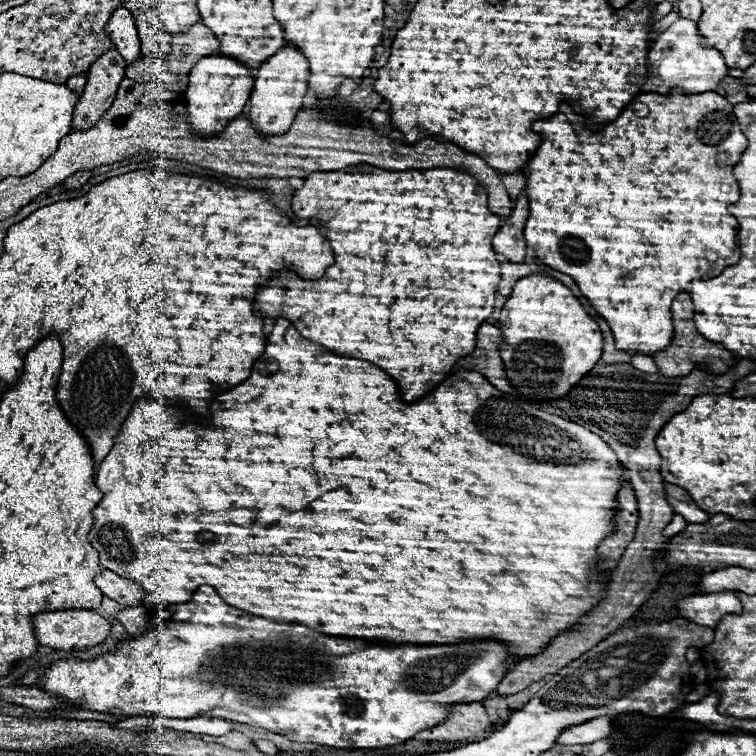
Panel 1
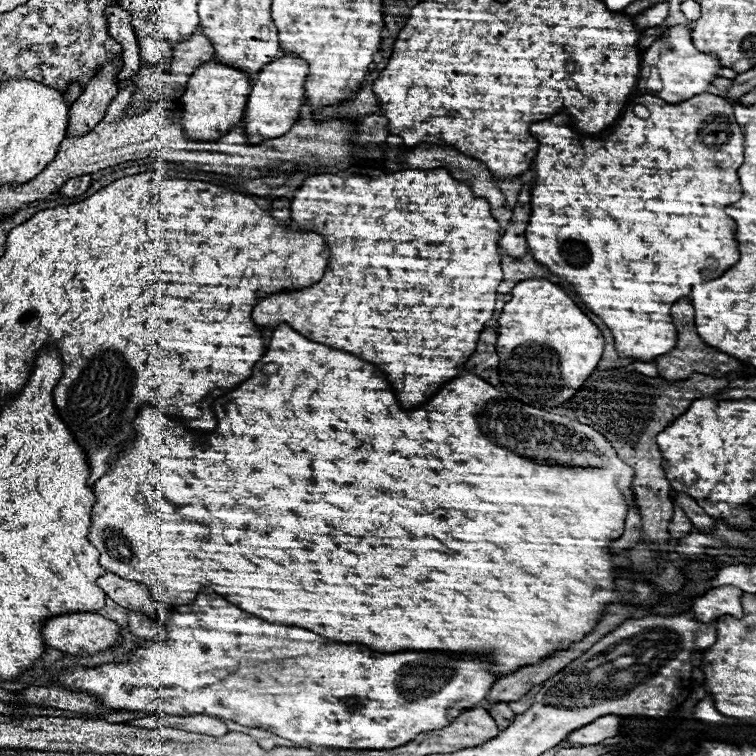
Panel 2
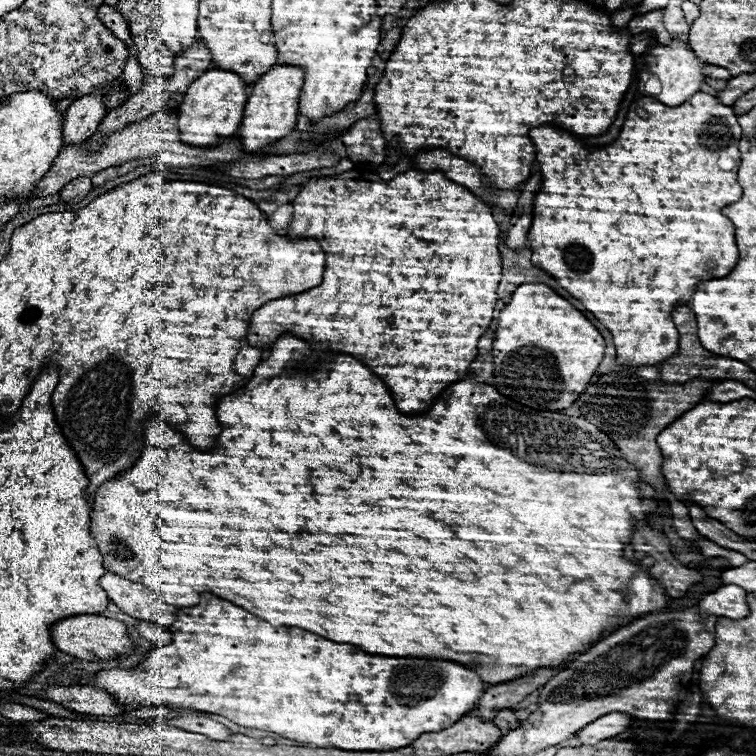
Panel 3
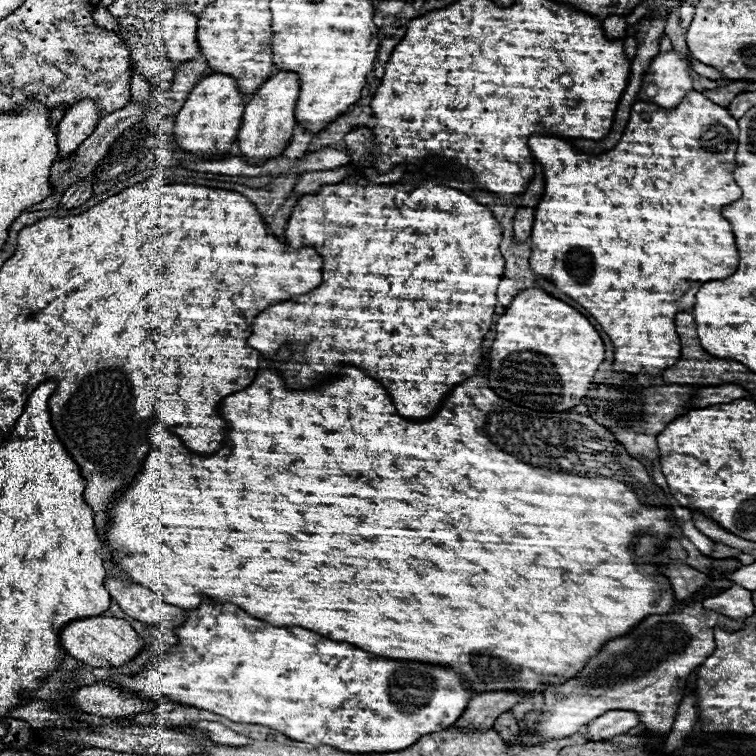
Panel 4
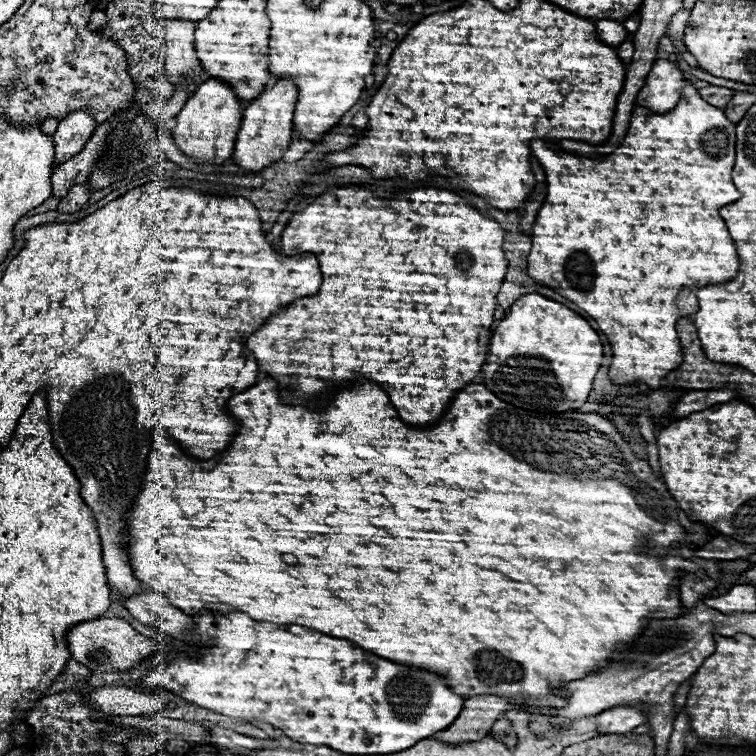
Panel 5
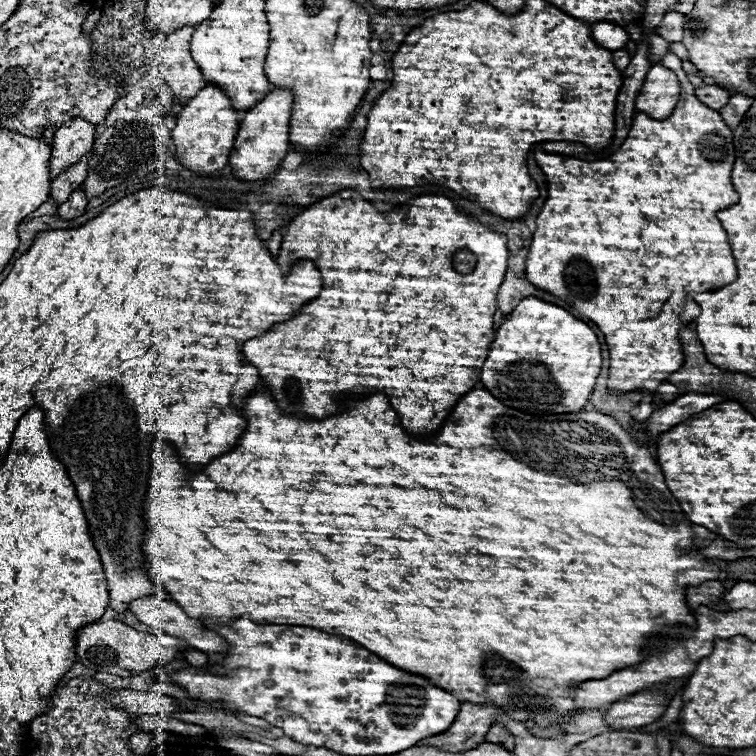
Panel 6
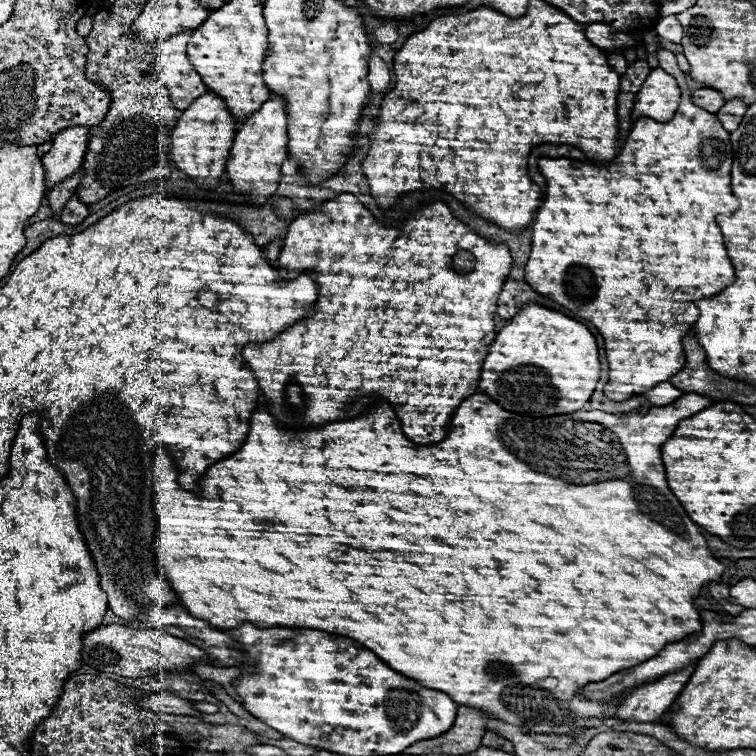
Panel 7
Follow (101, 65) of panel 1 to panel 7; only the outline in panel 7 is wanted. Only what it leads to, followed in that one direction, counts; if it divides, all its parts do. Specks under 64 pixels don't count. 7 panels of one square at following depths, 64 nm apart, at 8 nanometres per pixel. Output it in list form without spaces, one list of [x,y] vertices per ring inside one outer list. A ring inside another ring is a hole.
[[[66,128],[62,130],[52,148],[42,156],[44,166],[44,182],[46,188],[52,190],[60,180],[66,180],[82,166],[82,158],[88,146],[88,128]]]

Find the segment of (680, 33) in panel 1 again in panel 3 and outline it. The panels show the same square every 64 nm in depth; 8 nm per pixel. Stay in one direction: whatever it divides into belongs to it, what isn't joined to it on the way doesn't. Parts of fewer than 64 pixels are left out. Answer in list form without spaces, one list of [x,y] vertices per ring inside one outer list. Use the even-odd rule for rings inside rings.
[[[672,40],[670,46],[652,48],[652,52],[644,60],[646,60],[646,68],[662,82],[662,92],[656,96],[656,100],[666,106],[680,106],[684,100],[688,100],[692,94],[700,90],[700,84],[706,78],[702,74],[702,66],[706,64],[696,58],[696,54],[690,50],[686,42],[680,40]]]

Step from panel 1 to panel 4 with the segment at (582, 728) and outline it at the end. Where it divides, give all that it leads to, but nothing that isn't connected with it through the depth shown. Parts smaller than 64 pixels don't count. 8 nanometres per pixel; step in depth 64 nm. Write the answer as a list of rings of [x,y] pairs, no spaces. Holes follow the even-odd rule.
[[[612,710],[590,722],[588,736],[590,736],[590,740],[604,740],[608,736],[618,736],[620,732],[628,732],[630,728],[634,728],[638,724],[640,724],[640,718],[636,712]]]

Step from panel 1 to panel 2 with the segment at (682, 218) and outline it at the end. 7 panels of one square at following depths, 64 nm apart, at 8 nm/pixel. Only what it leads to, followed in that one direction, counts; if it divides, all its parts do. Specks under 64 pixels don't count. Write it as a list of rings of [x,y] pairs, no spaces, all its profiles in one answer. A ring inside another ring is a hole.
[[[708,92],[696,94],[694,98],[684,100],[680,104],[668,104],[668,102],[660,100],[658,96],[638,96],[630,102],[630,106],[624,112],[616,130],[604,140],[578,136],[576,130],[572,128],[572,124],[568,122],[566,112],[556,114],[550,120],[532,124],[530,132],[532,132],[532,136],[536,136],[538,144],[540,144],[538,156],[534,160],[536,162],[536,184],[532,188],[532,216],[530,216],[530,222],[526,228],[526,240],[528,240],[528,248],[534,256],[534,260],[538,264],[546,266],[552,274],[566,280],[572,286],[572,290],[582,298],[582,302],[612,330],[614,344],[616,344],[620,358],[654,362],[656,356],[662,356],[664,352],[670,352],[676,346],[676,328],[670,318],[670,306],[680,298],[688,298],[690,288],[694,284],[708,282],[712,278],[722,276],[738,260],[736,222],[724,212],[726,206],[730,206],[742,198],[742,188],[740,188],[736,172],[742,164],[744,146],[742,146],[742,130],[734,120],[732,104],[726,102],[724,98],[708,94]],[[634,104],[644,104],[650,110],[650,118],[642,120],[642,118],[634,116],[632,114]]]

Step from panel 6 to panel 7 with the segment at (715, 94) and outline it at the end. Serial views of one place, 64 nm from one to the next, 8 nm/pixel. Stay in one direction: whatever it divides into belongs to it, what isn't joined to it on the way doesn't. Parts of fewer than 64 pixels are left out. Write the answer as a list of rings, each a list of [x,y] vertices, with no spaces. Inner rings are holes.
[[[712,88],[694,90],[694,92],[690,94],[690,98],[692,98],[692,102],[694,102],[696,106],[700,106],[700,108],[704,108],[706,112],[712,112],[712,114],[716,114],[718,108],[724,104],[722,94],[716,92],[716,90],[712,90]]]

